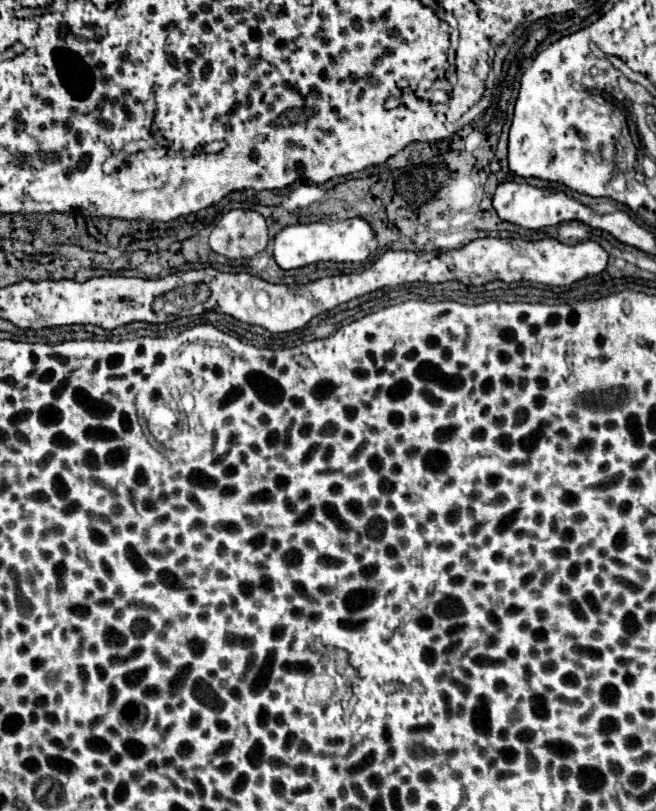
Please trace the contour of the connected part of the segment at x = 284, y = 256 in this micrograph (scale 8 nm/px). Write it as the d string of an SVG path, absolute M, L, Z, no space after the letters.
M349 218L339 222L311 222L285 226L273 240L273 256L283 270L301 268L313 262L363 262L371 254L369 244L375 240L375 230L363 218Z

